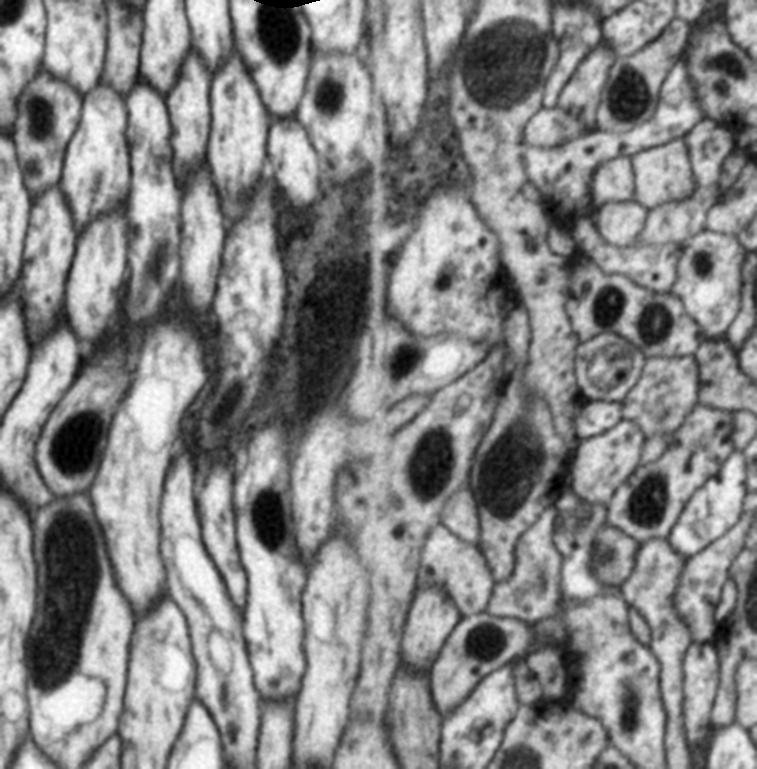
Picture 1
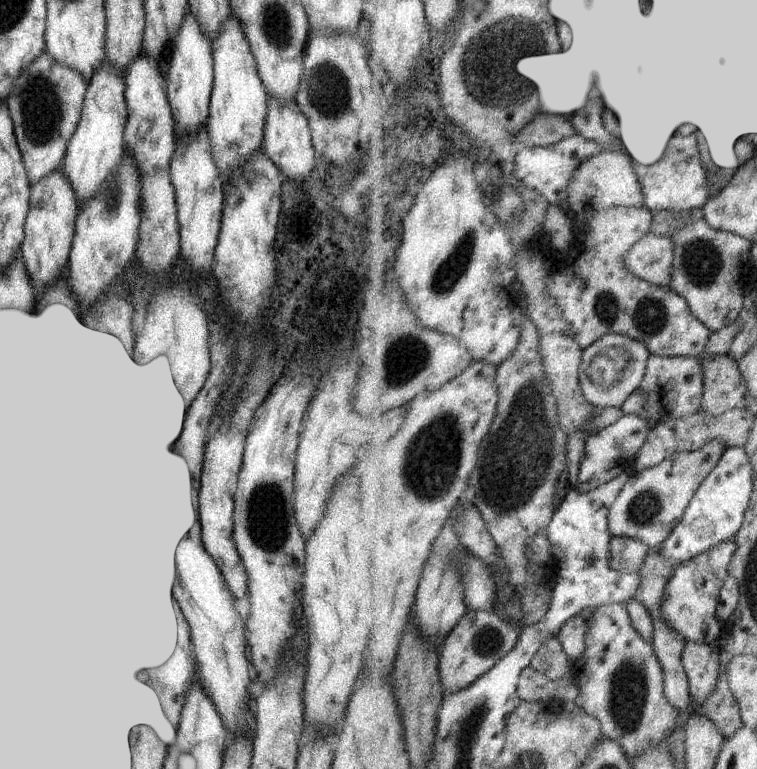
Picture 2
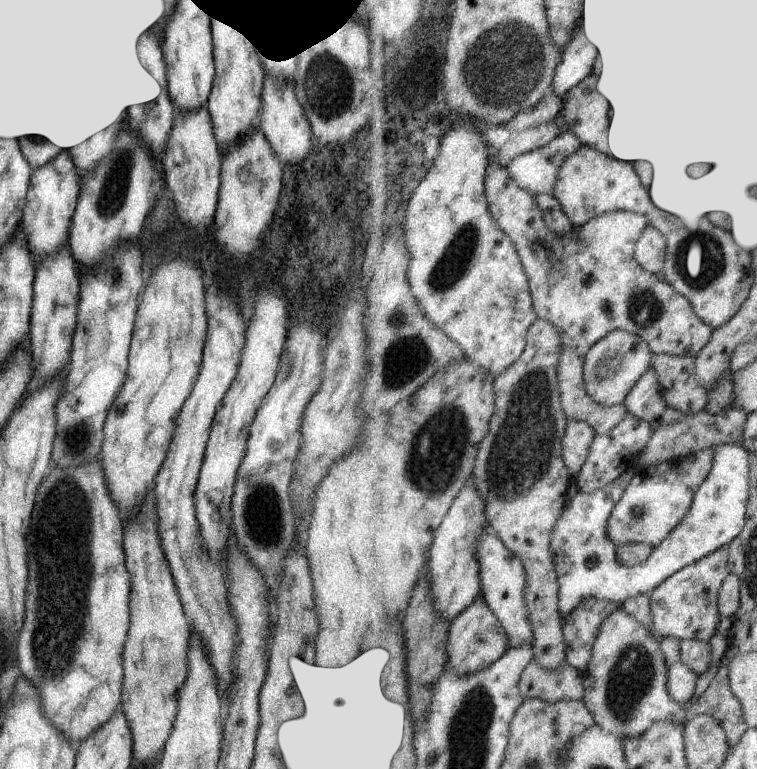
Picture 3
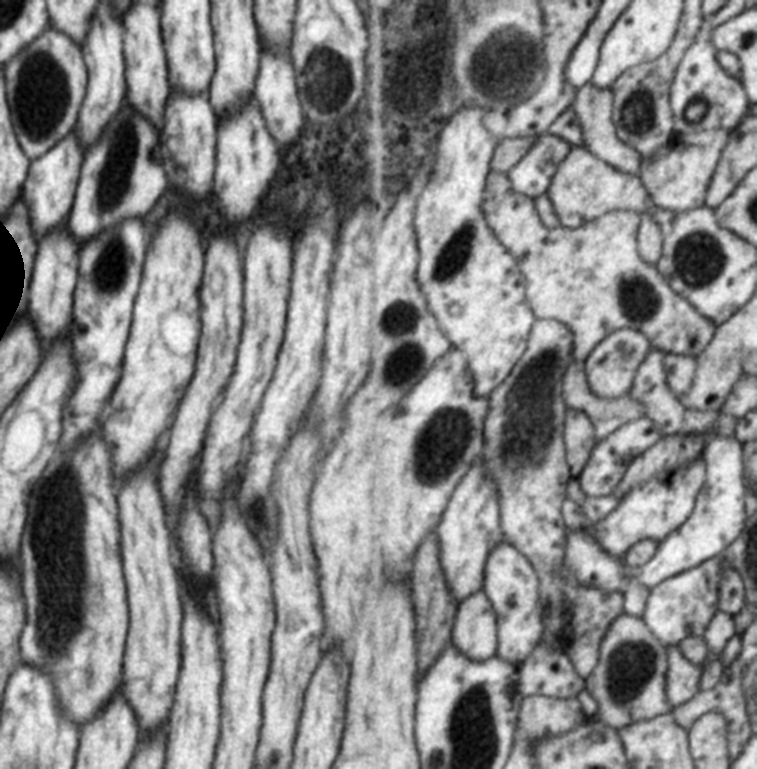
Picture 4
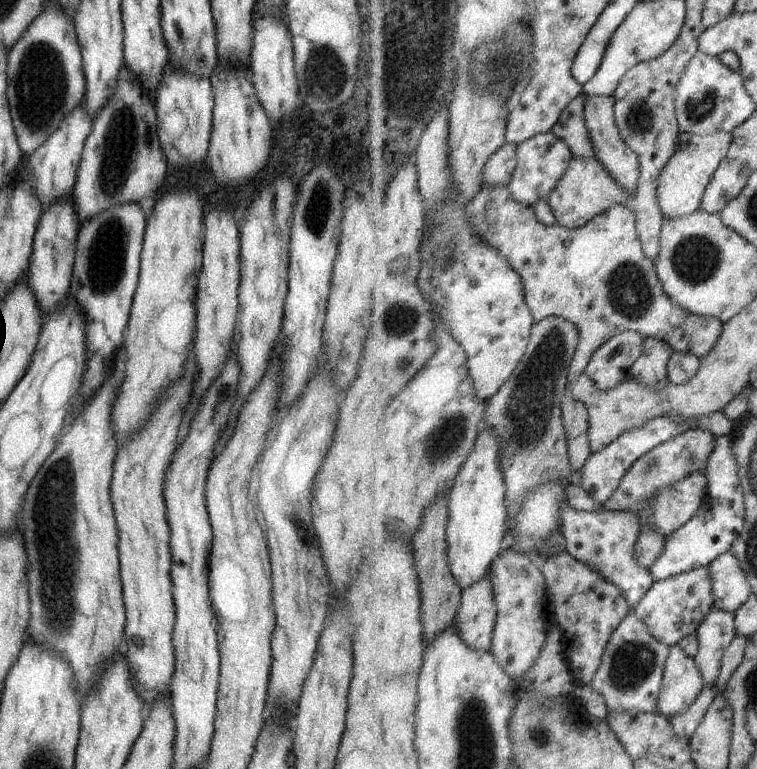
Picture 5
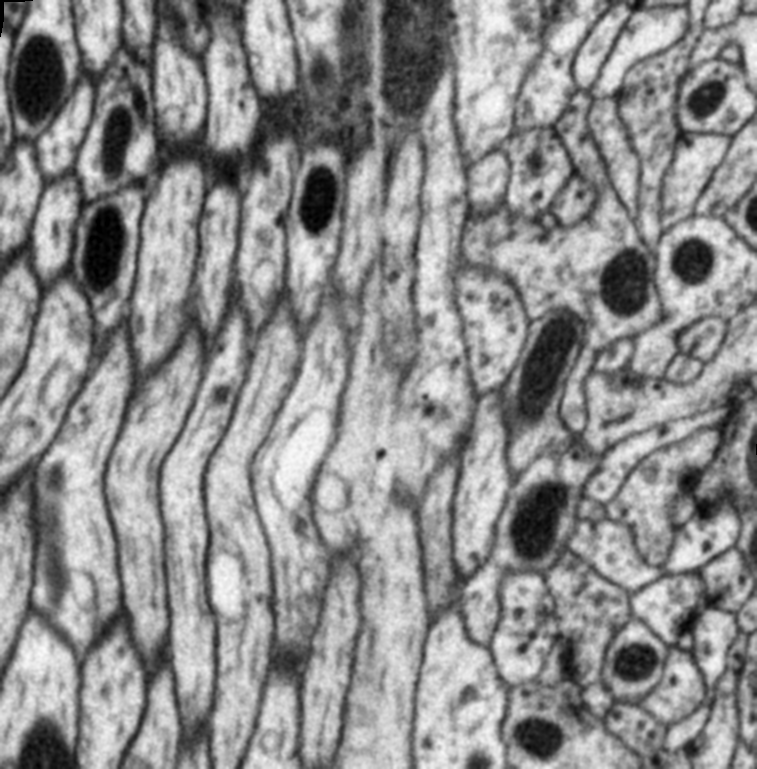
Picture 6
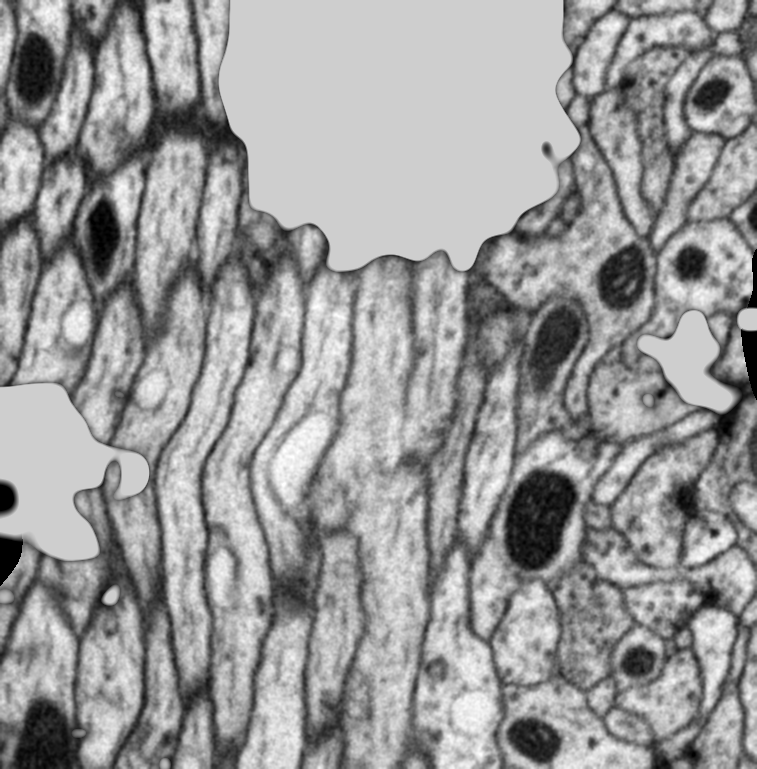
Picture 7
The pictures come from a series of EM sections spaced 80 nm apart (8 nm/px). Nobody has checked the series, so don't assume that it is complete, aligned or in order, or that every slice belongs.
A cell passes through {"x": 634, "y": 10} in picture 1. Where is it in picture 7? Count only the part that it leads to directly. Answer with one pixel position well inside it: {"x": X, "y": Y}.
{"x": 688, "y": 29}

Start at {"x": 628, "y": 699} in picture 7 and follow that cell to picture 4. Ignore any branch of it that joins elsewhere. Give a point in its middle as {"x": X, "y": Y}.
{"x": 684, "y": 679}

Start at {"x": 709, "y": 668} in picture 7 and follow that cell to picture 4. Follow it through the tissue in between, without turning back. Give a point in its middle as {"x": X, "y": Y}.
{"x": 724, "y": 629}

